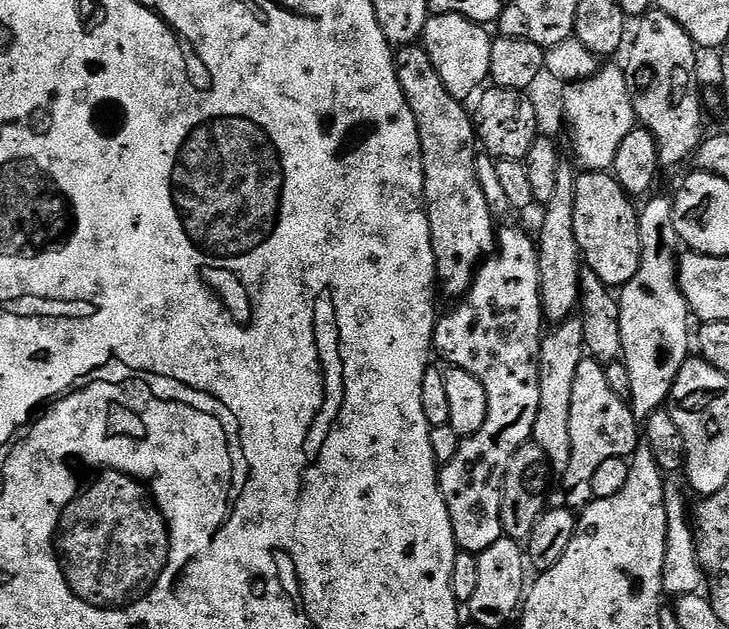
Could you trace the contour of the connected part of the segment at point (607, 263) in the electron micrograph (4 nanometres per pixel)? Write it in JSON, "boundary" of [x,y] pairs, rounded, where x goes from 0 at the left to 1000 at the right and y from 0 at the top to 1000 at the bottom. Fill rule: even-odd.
{"boundary":[[[797,272],[787,296],[787,378],[796,393],[800,424],[815,429],[837,461],[856,456],[881,417],[881,378],[875,372],[878,340],[868,313],[863,312],[838,272]]]}

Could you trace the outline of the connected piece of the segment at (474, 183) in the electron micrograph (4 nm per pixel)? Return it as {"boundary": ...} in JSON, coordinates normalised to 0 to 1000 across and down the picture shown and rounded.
{"boundary":[[[575,68],[553,72],[542,84],[546,137],[551,137],[554,159],[568,181],[568,194],[573,200],[573,219],[579,232],[579,258],[582,259],[582,329],[587,332],[590,353],[590,385],[598,412],[598,437],[602,450],[616,464],[620,474],[635,472],[654,426],[658,424],[680,382],[678,351],[667,324],[667,313],[653,281],[654,237],[650,234],[653,207],[649,186],[636,173],[638,167],[606,137],[606,124],[601,124],[601,111],[595,111],[595,99],[590,99],[590,86]]]}

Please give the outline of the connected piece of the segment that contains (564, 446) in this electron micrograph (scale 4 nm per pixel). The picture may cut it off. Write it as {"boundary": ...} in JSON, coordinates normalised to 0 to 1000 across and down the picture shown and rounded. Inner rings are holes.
{"boundary":[[[794,506],[767,510],[759,528],[748,526],[741,542],[741,564],[735,574],[738,588],[738,655],[730,679],[730,700],[739,709],[759,739],[778,739],[782,715],[782,626],[787,617],[787,595],[793,576],[804,569],[798,512]]]}

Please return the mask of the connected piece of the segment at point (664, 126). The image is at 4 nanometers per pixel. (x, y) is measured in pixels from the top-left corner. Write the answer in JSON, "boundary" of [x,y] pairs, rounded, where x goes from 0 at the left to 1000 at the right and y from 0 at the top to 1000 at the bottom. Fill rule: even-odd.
{"boundary":[[[908,17],[886,19],[877,30],[872,59],[860,72],[861,97],[853,102],[864,162],[877,202],[893,216],[900,253],[922,267],[948,250],[963,221],[960,134],[955,129],[955,68],[930,35]]]}

